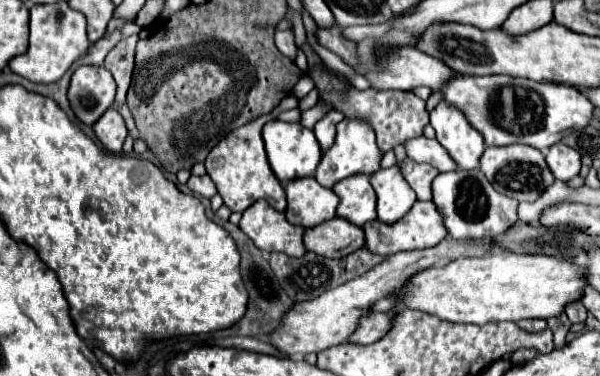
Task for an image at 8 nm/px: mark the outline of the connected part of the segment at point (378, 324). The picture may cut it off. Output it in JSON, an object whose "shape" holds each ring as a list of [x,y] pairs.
{"shape":[[[367,313],[357,323],[357,329],[351,333],[349,341],[357,345],[359,343],[369,345],[379,341],[381,335],[391,327],[391,319],[393,319],[393,313]]]}

